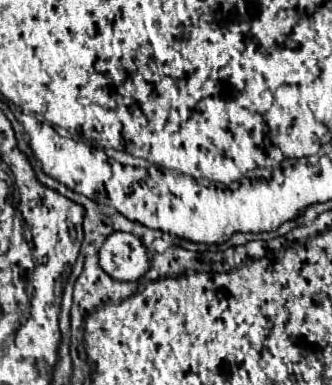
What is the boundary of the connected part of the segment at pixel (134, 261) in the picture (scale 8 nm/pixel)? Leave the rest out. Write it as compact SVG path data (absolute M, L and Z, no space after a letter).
M114 232L100 248L100 268L118 282L134 282L148 270L150 260L144 244L126 232Z

